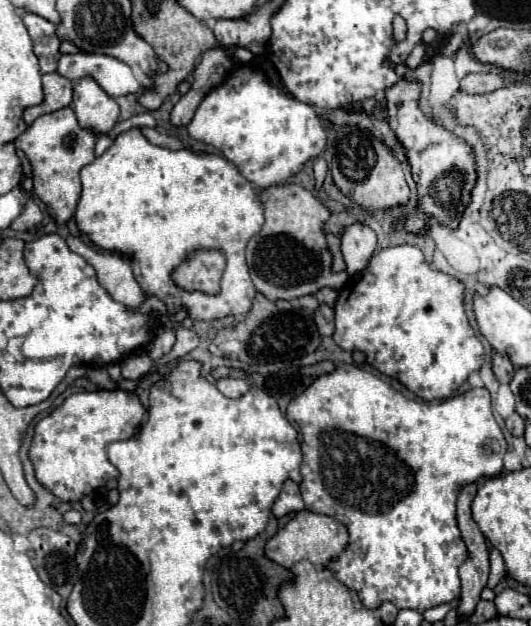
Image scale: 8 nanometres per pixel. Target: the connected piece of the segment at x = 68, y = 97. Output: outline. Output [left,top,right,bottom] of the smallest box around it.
[24,73,74,125]

